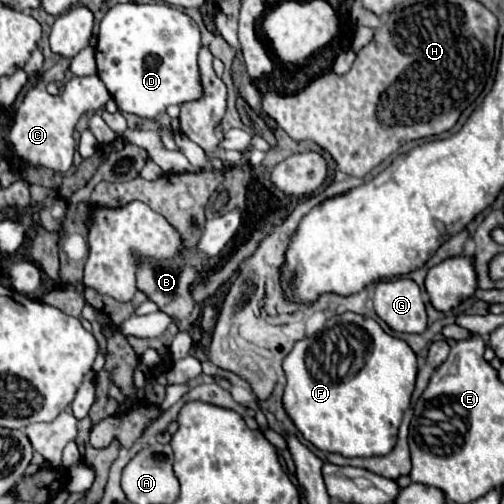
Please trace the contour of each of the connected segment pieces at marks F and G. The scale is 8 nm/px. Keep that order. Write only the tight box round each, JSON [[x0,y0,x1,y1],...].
[[283,313,417,457],[373,279,427,333]]

